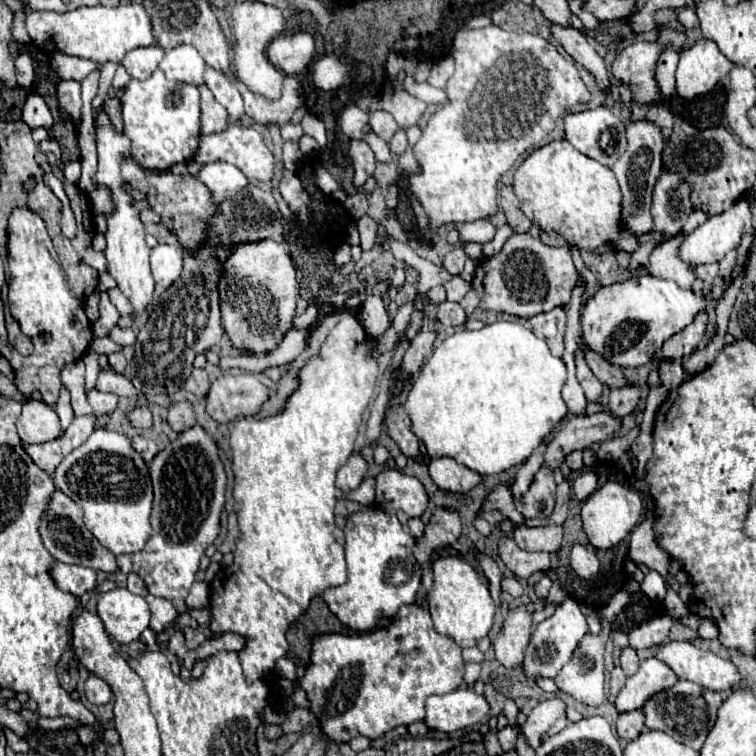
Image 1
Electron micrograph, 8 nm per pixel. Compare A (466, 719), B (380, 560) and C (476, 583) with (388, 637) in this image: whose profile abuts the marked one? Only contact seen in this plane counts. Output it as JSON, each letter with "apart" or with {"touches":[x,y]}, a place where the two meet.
{"A":{"touches":[437,694]},"B":{"touches":[403,606]},"C":{"touches":[439,632]}}

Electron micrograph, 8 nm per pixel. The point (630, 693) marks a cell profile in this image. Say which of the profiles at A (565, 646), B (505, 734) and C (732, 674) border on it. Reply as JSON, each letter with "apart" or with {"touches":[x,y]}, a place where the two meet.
{"A":"apart","B":"apart","C":{"touches":[668,666]}}

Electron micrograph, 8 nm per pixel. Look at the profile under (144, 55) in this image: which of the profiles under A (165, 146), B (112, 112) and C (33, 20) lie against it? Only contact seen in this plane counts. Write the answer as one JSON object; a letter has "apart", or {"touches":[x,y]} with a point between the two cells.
{"A":{"touches":[149,76]},"B":"apart","C":{"touches":[136,47]}}

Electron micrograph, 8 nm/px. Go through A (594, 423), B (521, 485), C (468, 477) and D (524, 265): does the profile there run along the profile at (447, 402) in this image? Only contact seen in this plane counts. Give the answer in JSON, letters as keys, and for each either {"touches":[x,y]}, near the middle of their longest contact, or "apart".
{"A":{"touches":[557,427]},"B":{"touches":[532,451]},"C":{"touches":[459,463]},"D":{"touches":[498,311]}}

